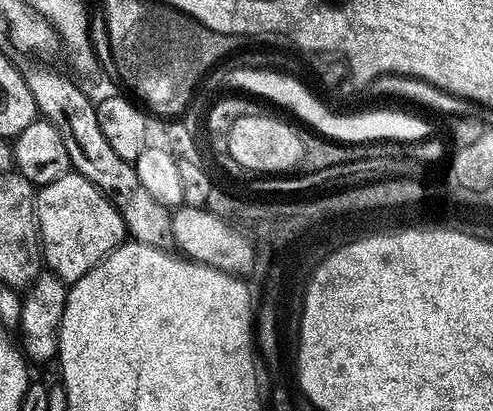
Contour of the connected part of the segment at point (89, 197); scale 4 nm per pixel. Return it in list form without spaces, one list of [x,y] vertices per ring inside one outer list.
[[[69,172],[41,187],[36,196],[36,221],[41,237],[41,257],[47,269],[71,284],[119,247],[127,237],[121,214],[85,177]]]

